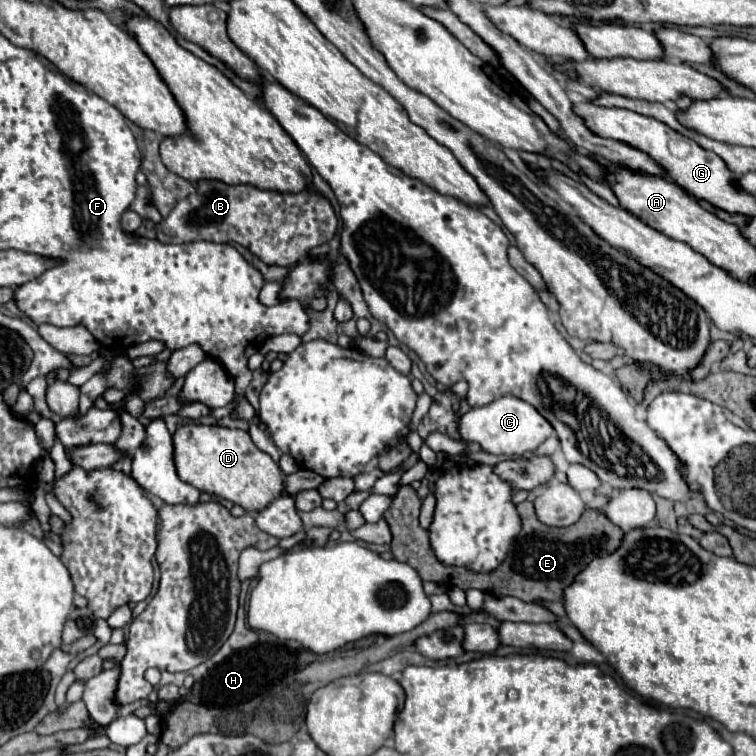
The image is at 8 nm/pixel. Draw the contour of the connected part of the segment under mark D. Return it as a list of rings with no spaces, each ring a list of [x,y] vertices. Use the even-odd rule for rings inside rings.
[[[203,424],[179,426],[173,436],[173,446],[177,474],[181,472],[181,480],[201,492],[239,504],[247,512],[259,512],[283,494],[285,484],[281,468],[269,458],[269,454],[257,450],[245,430]]]

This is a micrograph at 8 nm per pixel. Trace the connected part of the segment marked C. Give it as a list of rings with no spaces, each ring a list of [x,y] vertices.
[[[505,396],[497,402],[491,402],[489,406],[469,410],[459,420],[459,432],[461,440],[477,442],[481,444],[481,450],[489,454],[525,454],[555,434],[547,418],[543,418],[529,402],[513,396]]]

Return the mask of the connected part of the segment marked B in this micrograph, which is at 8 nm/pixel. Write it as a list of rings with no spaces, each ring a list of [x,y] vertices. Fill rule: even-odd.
[[[203,180],[195,194],[177,202],[171,216],[157,224],[157,240],[171,244],[195,240],[237,242],[267,264],[291,266],[305,258],[313,248],[329,242],[335,230],[337,216],[333,206],[315,192],[279,194],[253,186],[229,186],[217,180]]]

